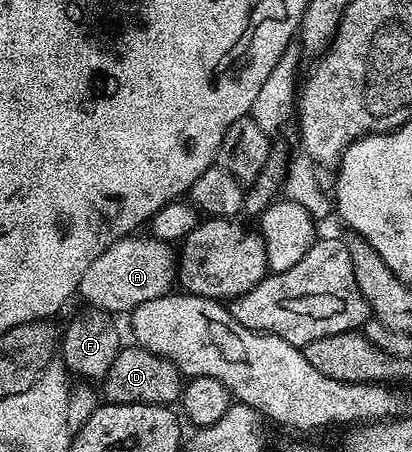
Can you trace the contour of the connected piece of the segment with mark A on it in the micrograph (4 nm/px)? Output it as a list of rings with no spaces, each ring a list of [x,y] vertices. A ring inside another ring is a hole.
[[[127,237],[121,239],[119,243],[113,243],[107,251],[100,253],[100,257],[96,257],[96,261],[92,261],[92,265],[88,265],[88,269],[84,272],[84,277],[80,281],[77,290],[80,299],[82,295],[83,304],[89,305],[91,308],[102,308],[103,311],[109,313],[117,313],[116,311],[129,313],[144,301],[152,301],[156,297],[171,292],[177,278],[175,248],[171,244],[153,237],[145,237],[146,239],[134,238],[138,237]]]

